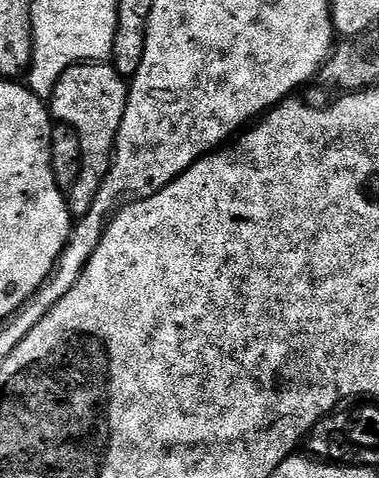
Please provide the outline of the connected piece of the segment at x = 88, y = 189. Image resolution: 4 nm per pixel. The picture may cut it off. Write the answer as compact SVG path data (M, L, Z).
M79 62L70 66L56 80L48 99L48 109L63 126L71 126L80 136L82 161L77 167L78 179L68 190L68 205L75 219L83 218L92 206L92 200L100 188L103 178L110 171L116 132L120 132L120 120L124 120L127 79L114 71L106 62Z

